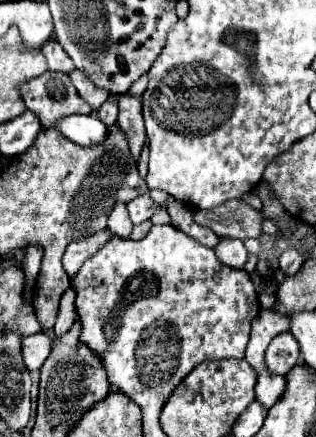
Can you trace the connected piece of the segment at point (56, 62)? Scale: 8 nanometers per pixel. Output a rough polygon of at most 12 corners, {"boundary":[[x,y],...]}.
{"boundary":[[57,40],[43,46],[47,68],[69,74],[73,62]]}

